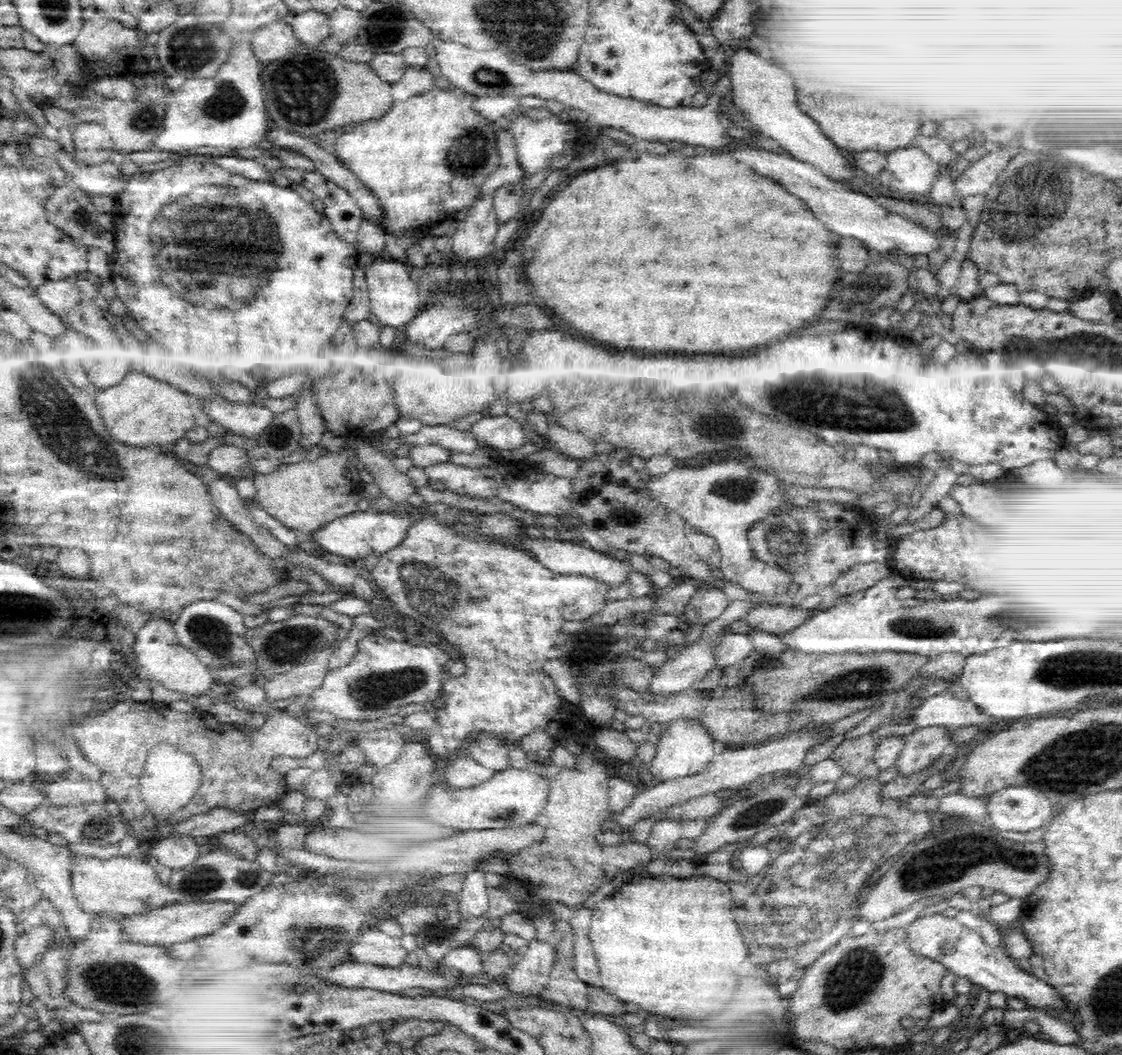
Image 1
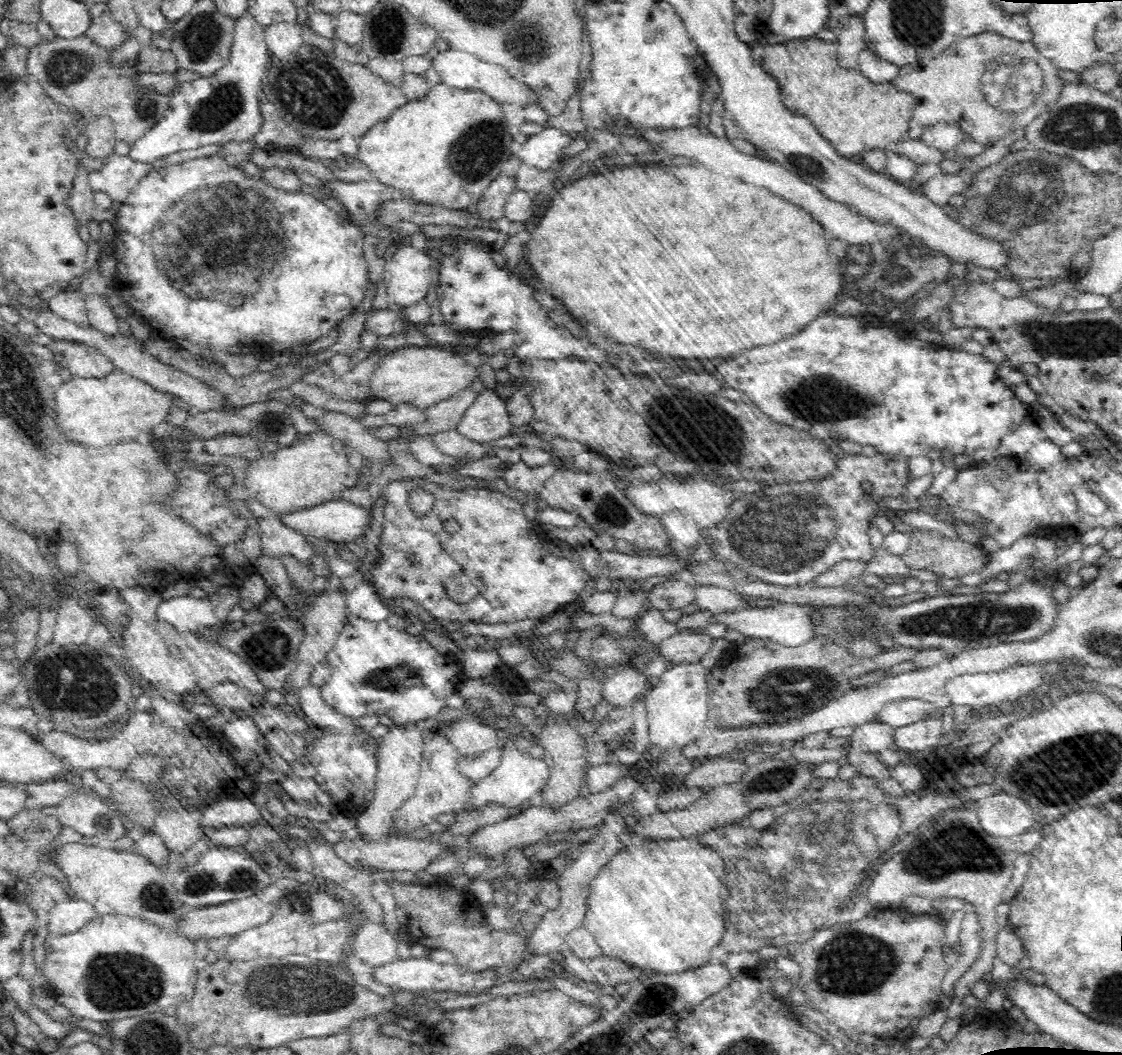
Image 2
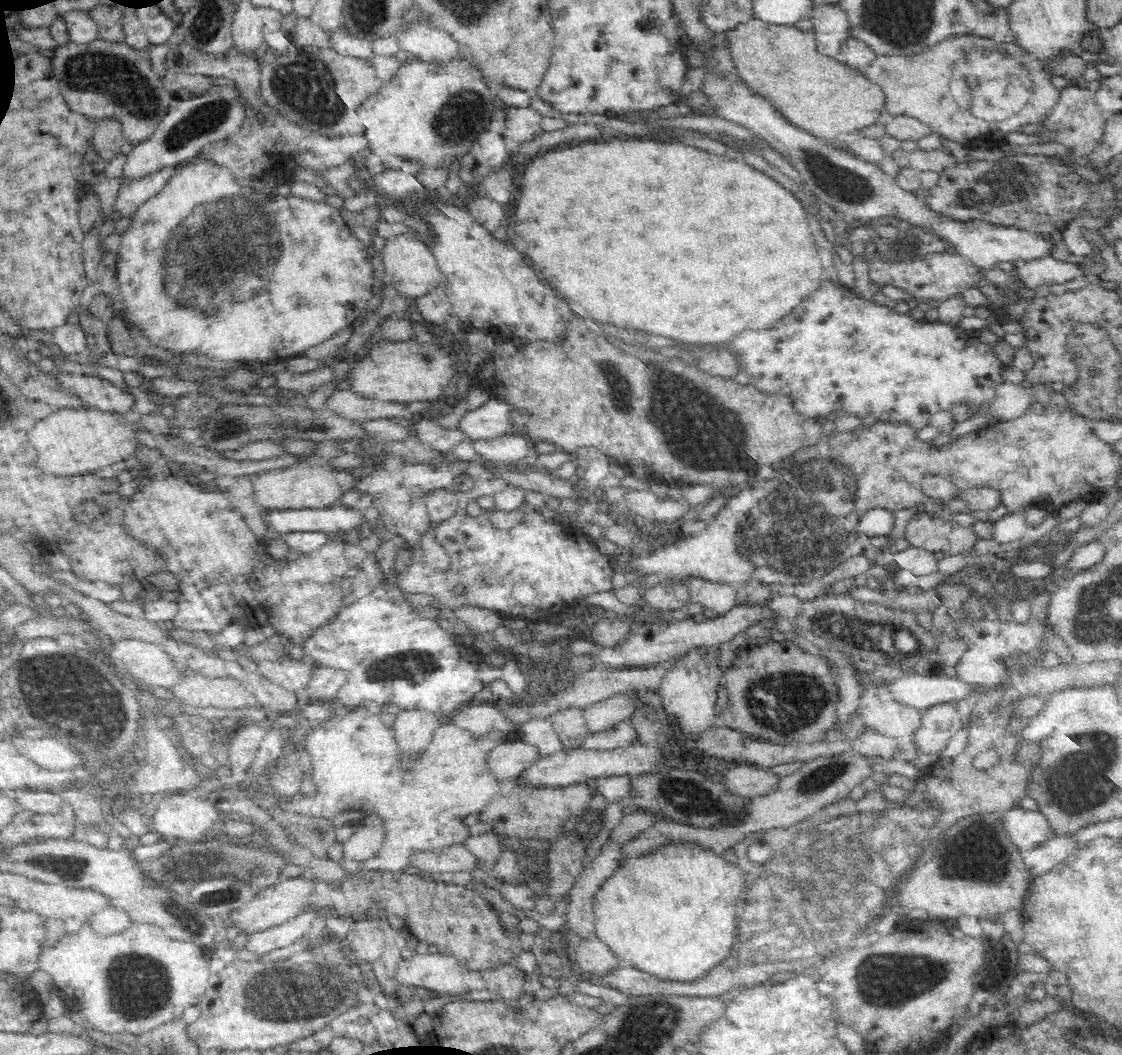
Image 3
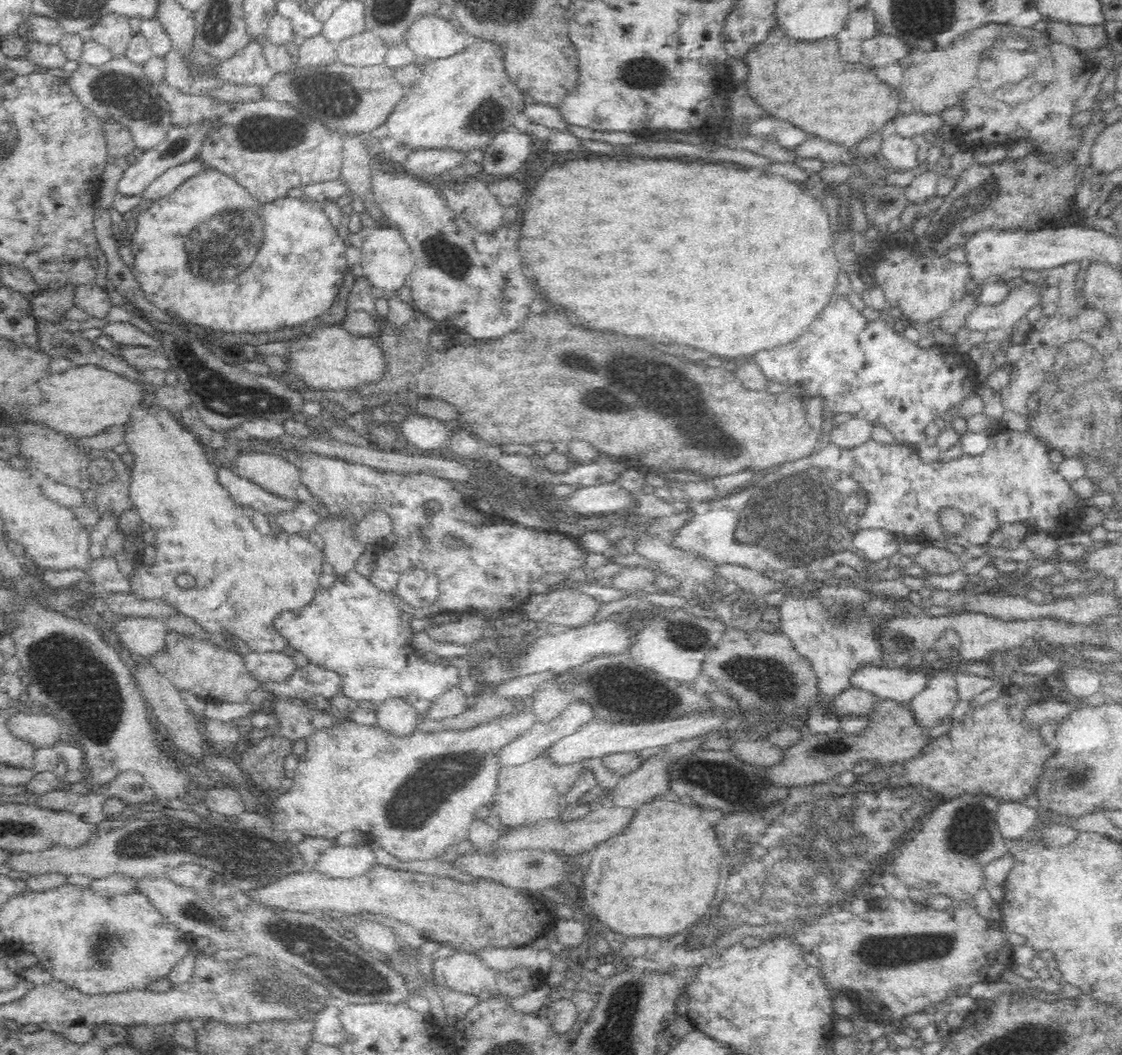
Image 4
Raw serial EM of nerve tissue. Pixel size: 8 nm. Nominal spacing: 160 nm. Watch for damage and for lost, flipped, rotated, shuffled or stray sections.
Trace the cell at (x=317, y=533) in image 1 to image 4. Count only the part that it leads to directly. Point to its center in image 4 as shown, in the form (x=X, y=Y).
(x=244, y=492)

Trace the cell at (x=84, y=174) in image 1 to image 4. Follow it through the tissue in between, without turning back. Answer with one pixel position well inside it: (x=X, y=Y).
(x=165, y=184)

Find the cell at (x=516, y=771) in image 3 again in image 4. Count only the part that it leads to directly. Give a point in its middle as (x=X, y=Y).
(x=532, y=742)

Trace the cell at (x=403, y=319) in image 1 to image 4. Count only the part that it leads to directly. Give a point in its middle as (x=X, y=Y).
(x=387, y=264)

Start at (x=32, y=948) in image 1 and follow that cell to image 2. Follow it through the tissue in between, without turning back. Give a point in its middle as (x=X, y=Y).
(x=68, y=917)

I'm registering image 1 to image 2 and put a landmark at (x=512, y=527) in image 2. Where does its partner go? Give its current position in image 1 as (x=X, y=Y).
(x=518, y=534)

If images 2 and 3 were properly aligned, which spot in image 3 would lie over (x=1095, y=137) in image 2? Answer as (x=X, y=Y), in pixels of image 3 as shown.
(x=1079, y=138)

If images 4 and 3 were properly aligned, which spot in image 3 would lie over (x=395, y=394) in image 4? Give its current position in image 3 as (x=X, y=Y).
(x=441, y=394)

